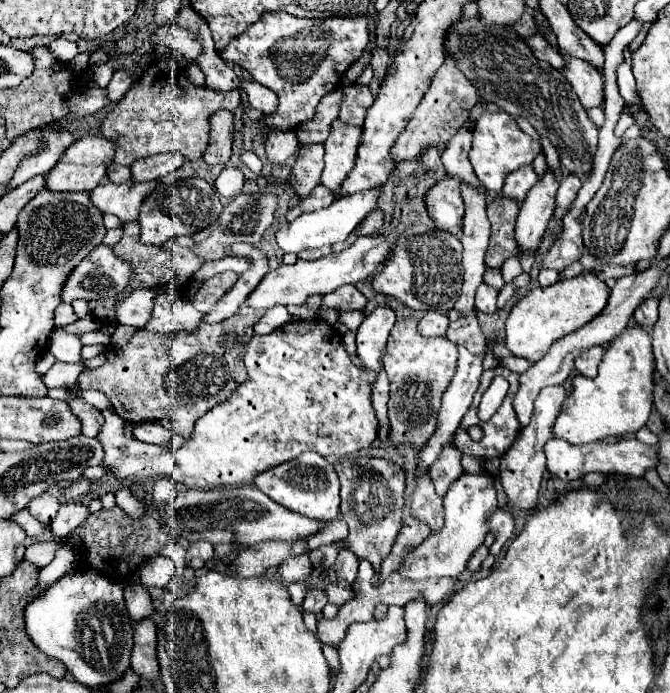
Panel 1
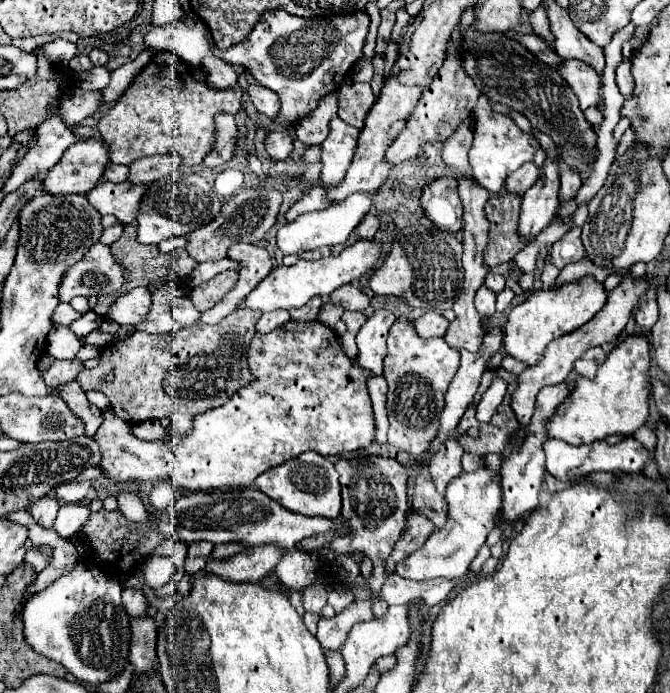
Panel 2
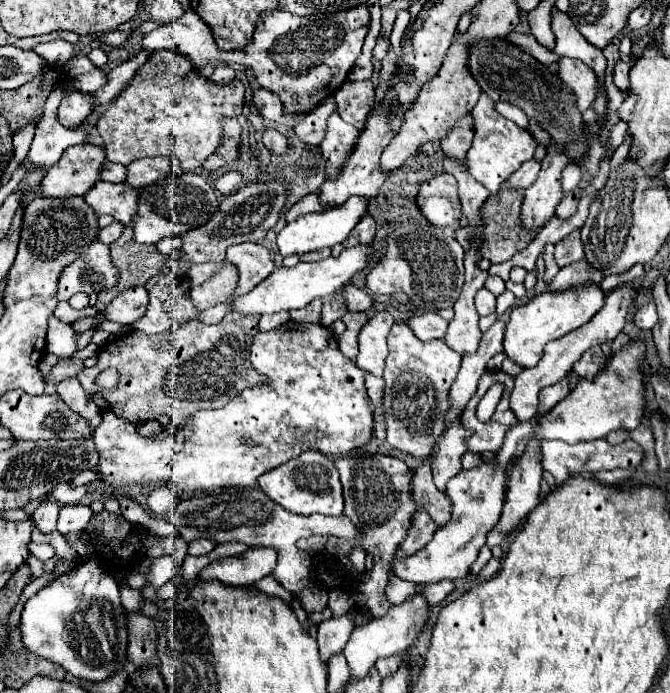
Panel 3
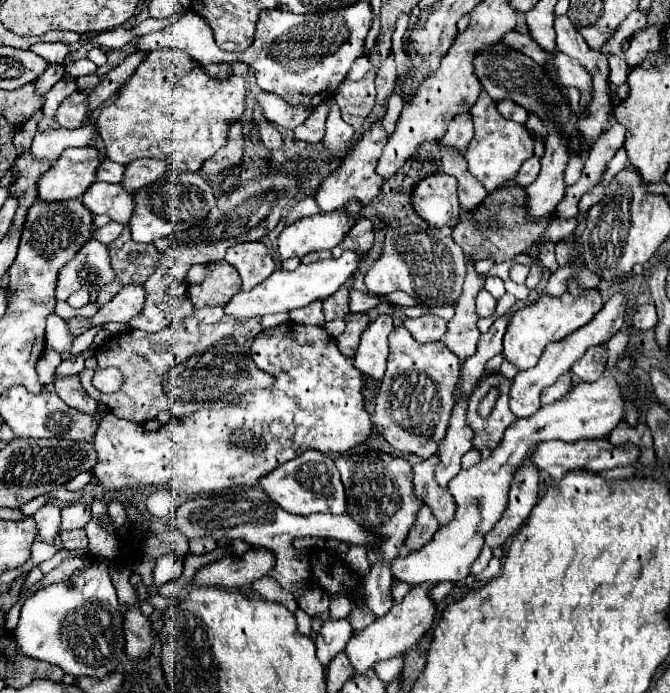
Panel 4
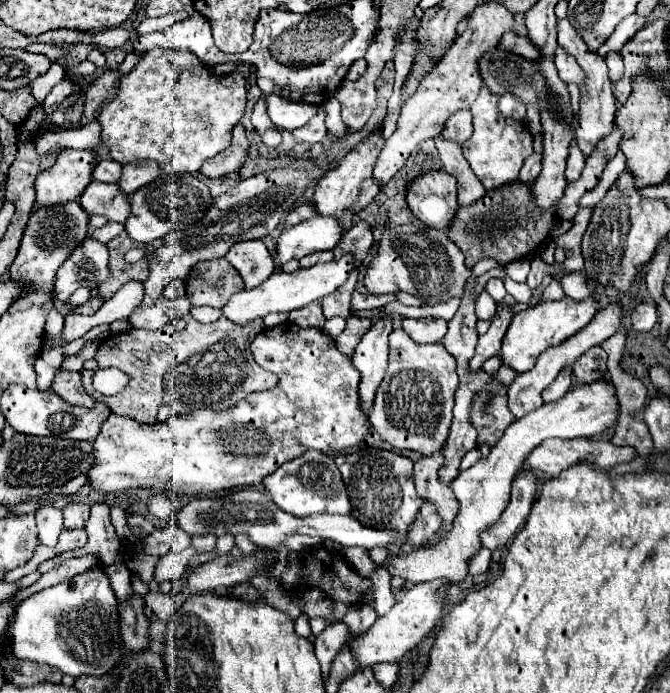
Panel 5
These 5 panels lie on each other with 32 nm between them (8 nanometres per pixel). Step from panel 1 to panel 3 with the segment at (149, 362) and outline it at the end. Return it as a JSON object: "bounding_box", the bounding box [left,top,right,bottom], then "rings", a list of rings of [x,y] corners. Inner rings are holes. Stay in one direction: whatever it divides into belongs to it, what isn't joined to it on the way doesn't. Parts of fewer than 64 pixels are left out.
{"bounding_box":[78,314,268,426],"rings":[[[226,314],[222,322],[214,326],[192,318],[160,334],[132,330],[130,334],[116,336],[102,346],[98,352],[98,364],[94,368],[84,368],[78,374],[78,380],[88,394],[100,392],[118,418],[132,424],[144,424],[156,420],[160,414],[168,414],[172,422],[184,426],[196,410],[222,408],[242,390],[268,380],[258,374],[250,362],[250,344],[258,332],[258,320],[260,316],[256,314],[248,318],[242,314]],[[110,366],[120,372],[118,388],[100,390],[94,384],[94,378]]]}

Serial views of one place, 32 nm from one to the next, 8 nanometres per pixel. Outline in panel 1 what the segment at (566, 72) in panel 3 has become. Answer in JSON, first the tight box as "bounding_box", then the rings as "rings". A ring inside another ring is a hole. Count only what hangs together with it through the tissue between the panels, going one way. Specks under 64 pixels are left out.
{"bounding_box":[562,58,604,108],"rings":[[[570,58],[562,72],[564,72],[566,80],[572,84],[574,92],[578,94],[584,108],[602,106],[604,80],[602,80],[600,72],[594,70],[594,66],[590,66],[588,62],[580,62],[576,58]]]}

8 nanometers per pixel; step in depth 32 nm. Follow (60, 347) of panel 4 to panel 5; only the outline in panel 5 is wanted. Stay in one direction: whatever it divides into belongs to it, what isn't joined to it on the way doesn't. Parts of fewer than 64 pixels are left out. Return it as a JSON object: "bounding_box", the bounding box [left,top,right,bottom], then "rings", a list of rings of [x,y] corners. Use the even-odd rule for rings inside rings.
{"bounding_box":[46,308,64,340],"rings":[[[52,308],[50,312],[48,312],[48,318],[46,318],[46,334],[48,336],[52,336],[52,338],[56,338],[58,340],[58,336],[60,336],[60,332],[62,332],[62,324],[64,324],[64,316],[56,310],[56,308]]]}

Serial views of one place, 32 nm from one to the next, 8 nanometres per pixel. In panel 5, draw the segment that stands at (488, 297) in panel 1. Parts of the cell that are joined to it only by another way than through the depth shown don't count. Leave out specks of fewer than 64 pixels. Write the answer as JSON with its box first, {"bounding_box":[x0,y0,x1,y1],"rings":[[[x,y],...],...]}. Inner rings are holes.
{"bounding_box":[476,292,498,320],"rings":[[[482,292],[476,300],[476,318],[478,320],[490,320],[496,314],[496,308],[498,308],[496,302],[492,302],[486,292]]]}

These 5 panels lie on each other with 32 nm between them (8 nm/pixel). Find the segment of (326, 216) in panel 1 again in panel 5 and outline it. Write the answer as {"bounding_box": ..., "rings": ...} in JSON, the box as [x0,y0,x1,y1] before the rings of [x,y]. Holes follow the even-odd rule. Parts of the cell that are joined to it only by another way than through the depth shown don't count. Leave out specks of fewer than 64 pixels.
{"bounding_box":[274,216,340,268],"rings":[[[314,216],[308,222],[296,224],[290,230],[282,230],[276,250],[274,250],[274,266],[280,268],[288,260],[300,260],[312,252],[332,250],[340,240],[340,226],[332,218]]]}

